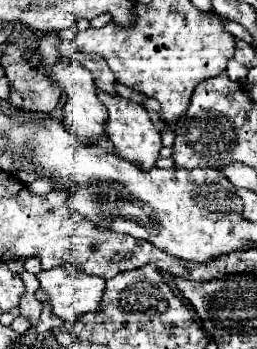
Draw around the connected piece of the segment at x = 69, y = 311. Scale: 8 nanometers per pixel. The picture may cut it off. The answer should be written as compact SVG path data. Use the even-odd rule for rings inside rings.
M64 264L52 270L42 270L36 274L40 280L40 288L46 296L46 302L50 306L50 312L70 324L74 324L82 314L90 310L98 310L102 290L104 290L104 280L98 276L86 276L76 264Z

